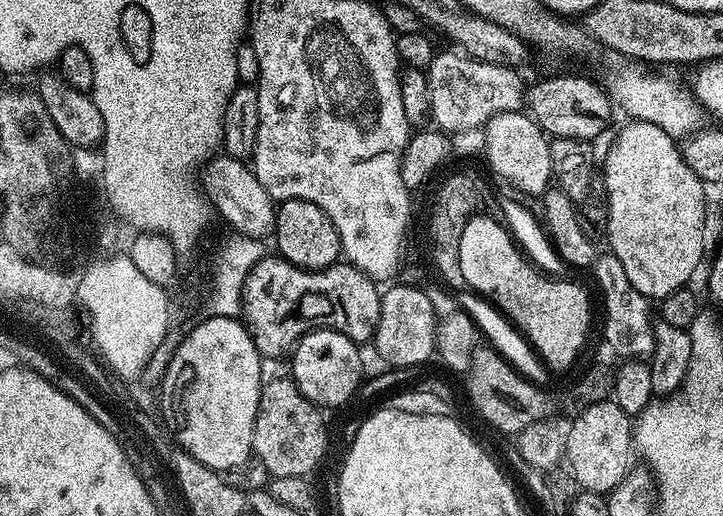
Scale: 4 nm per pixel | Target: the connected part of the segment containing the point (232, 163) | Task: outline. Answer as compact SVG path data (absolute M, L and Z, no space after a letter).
M227 154L213 155L201 167L199 176L198 184L207 203L237 231L239 237L264 240L275 231L275 201L266 194L256 173L244 160L236 160Z

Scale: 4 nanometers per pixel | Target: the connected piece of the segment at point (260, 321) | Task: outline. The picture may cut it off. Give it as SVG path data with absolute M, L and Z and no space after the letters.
M276 254L265 255L264 259L252 267L244 283L244 307L242 320L251 334L261 357L280 356L289 351L301 336L314 332L317 328L328 328L331 332L350 338L357 346L371 341L376 335L380 318L380 297L377 281L371 280L362 270L347 262L337 262L321 272L308 272Z

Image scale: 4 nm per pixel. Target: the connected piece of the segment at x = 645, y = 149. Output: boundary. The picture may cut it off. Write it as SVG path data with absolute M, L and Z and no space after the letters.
M632 120L616 136L616 141L608 148L608 153L602 156L602 188L608 191L606 207L608 213L608 231L606 242L608 242L610 252L622 262L622 267L626 270L626 278L630 278L635 290L640 291L649 301L659 302L666 298L666 294L674 294L674 290L685 287L689 283L688 279L696 272L696 267L700 264L700 259L704 256L704 191L706 185L703 180L686 164L683 154L678 147L677 141L662 126L654 126L654 122L645 120Z

